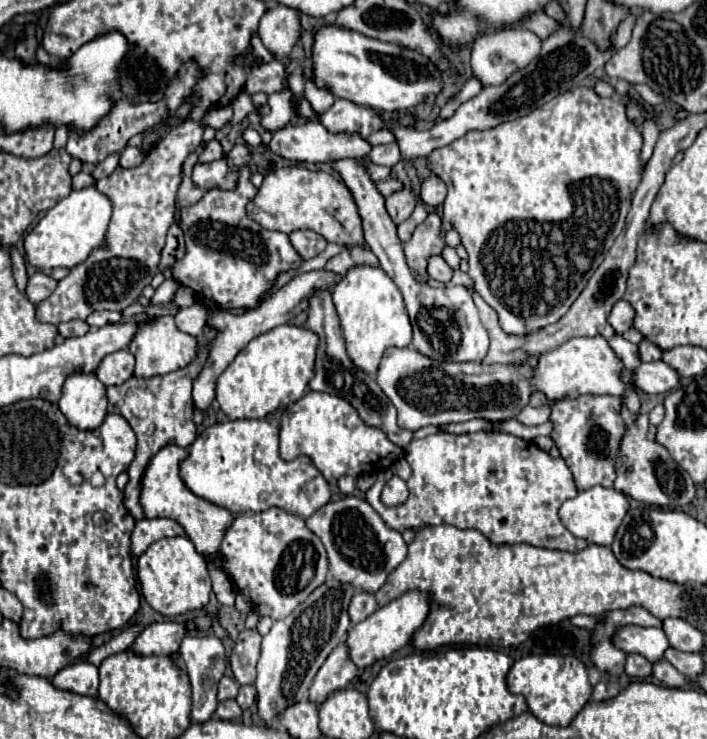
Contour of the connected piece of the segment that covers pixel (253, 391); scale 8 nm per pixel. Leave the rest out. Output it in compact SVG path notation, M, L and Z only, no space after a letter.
M278 325L252 339L216 381L216 401L230 419L264 419L266 415L298 401L312 379L318 337L294 325Z

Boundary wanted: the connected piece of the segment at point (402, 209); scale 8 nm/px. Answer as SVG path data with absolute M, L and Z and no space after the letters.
M402 187L400 191L392 193L386 199L386 209L388 209L388 213L396 225L406 221L412 215L414 207L416 207L416 195L410 187Z

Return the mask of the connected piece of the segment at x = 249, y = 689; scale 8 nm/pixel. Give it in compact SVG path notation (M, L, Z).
M242 685L242 687L240 687L240 693L238 693L238 697L236 697L236 701L238 701L240 709L246 711L246 709L256 701L256 689L254 689L252 685Z

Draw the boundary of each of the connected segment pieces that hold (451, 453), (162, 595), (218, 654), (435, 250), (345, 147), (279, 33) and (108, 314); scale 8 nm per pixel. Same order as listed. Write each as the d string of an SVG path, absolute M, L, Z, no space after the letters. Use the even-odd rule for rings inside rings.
M498 431L468 435L436 433L414 439L404 453L412 467L408 501L396 507L382 505L382 489L391 478L389 468L377 473L376 482L366 491L366 501L388 527L404 533L406 529L418 531L434 525L454 525L458 529L476 529L494 545L528 543L560 551L580 551L588 545L576 539L558 517L562 501L578 495L568 465L538 449L534 441Z
M186 535L152 543L146 553L138 557L138 581L142 585L142 595L150 607L166 617L204 609L212 593L212 579L208 575L206 561L196 553L194 543Z
M208 635L208 637L184 637L178 655L186 665L190 685L192 685L192 721L194 723L208 721L216 711L216 705L218 705L218 699L216 699L218 681L222 679L224 669L226 669L224 645L220 643L218 637L212 637L212 635Z
M430 211L426 221L422 221L412 237L402 243L406 263L410 265L410 271L414 273L414 279L420 283L428 281L426 273L426 261L434 255L442 255L446 243L444 243L444 229L442 229L442 219L436 211Z
M308 121L304 125L286 125L278 129L268 147L274 155L296 163L330 163L340 157L362 157L368 155L372 149L360 135L348 135L348 133L332 135L316 121Z
M286 5L270 7L260 19L258 27L258 37L262 39L264 47L280 61L292 53L294 45L300 41L300 33L300 15L296 9Z
M94 311L86 323L90 327L104 327L108 323L120 323L122 321L122 313L116 313L116 311Z

